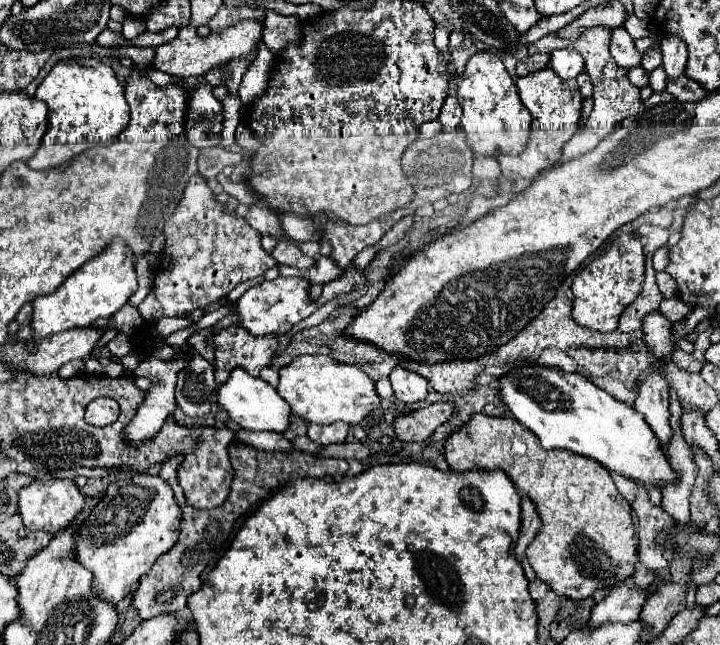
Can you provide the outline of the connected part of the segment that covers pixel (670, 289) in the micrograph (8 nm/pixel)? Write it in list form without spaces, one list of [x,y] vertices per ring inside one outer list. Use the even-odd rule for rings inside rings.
[[[657,272],[657,284],[659,284],[663,298],[677,296],[677,282],[667,272]]]

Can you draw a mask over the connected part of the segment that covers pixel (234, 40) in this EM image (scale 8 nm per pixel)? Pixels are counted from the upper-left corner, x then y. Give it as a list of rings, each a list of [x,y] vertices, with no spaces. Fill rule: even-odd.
[[[243,20],[243,22],[223,30],[221,34],[211,34],[207,38],[199,38],[195,28],[187,26],[187,28],[179,30],[179,36],[175,40],[165,42],[165,44],[155,48],[155,60],[153,60],[151,68],[161,70],[161,72],[171,74],[171,76],[179,76],[179,78],[203,76],[205,72],[209,72],[219,62],[249,56],[251,50],[261,44],[261,38],[263,38],[263,26],[253,22],[253,20]]]

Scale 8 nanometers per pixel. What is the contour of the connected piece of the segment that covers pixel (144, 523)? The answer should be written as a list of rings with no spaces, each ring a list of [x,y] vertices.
[[[133,474],[127,476],[127,482],[113,482],[77,532],[77,560],[93,572],[97,594],[113,604],[127,596],[155,560],[175,546],[179,522],[181,508],[161,476]]]

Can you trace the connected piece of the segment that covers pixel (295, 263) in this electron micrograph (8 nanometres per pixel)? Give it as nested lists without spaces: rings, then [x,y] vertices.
[[[277,242],[273,254],[271,254],[279,264],[285,264],[285,266],[293,266],[293,268],[311,268],[315,264],[313,258],[305,256],[297,244],[293,242]]]

